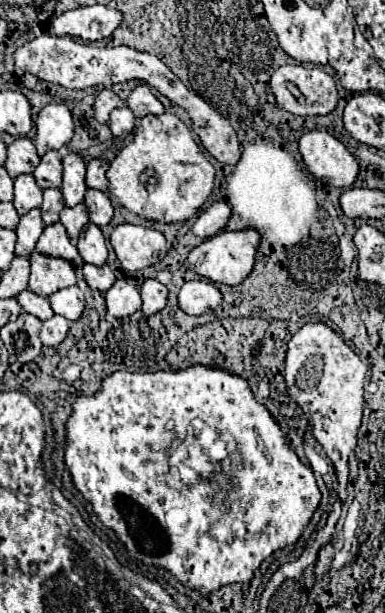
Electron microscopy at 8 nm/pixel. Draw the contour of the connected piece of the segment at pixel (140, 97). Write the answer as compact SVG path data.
M138 85L138 87L130 93L130 97L126 99L126 103L128 103L130 111L132 111L138 119L144 117L144 115L148 115L148 113L154 113L154 115L162 115L162 113L164 113L162 103L152 95L152 91L150 91L148 85Z

